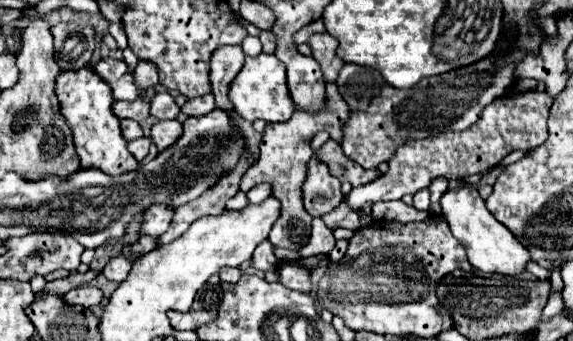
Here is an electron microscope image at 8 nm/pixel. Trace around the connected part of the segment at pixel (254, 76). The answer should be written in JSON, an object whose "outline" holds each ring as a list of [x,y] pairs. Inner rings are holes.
{"outline":[[[261,53],[259,57],[247,57],[243,69],[235,77],[229,89],[229,99],[235,105],[235,111],[239,117],[247,121],[257,121],[263,119],[267,123],[283,123],[289,121],[295,105],[291,101],[289,89],[287,89],[287,79],[285,79],[285,65],[275,57]]]}

